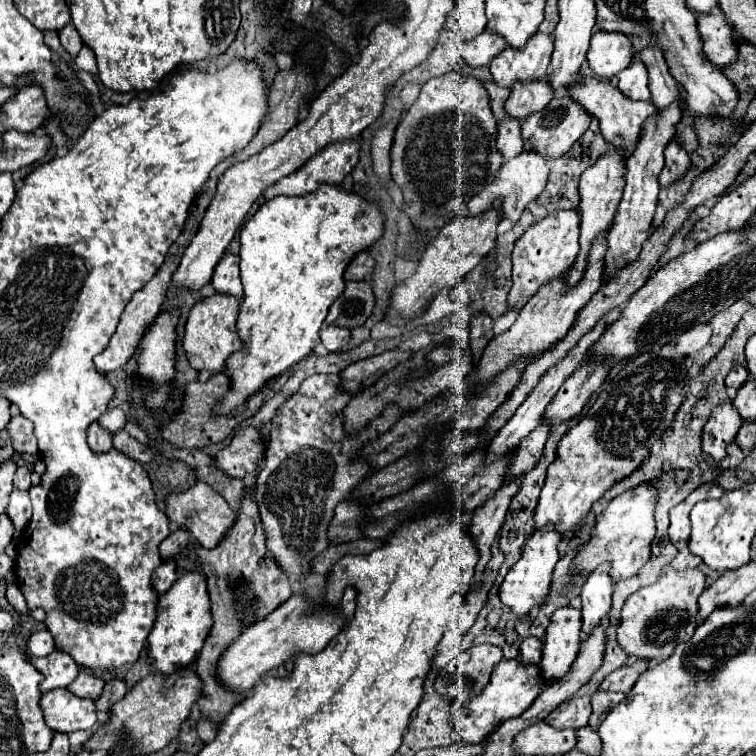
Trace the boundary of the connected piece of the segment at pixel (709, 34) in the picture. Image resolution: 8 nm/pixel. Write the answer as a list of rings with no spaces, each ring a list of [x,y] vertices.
[[[696,15],[698,33],[704,43],[704,55],[716,63],[718,67],[724,67],[726,63],[734,63],[738,59],[738,49],[734,43],[732,27],[726,21],[724,15]]]

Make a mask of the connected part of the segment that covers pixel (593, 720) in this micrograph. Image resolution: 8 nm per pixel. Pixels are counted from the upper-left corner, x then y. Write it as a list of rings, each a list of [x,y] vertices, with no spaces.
[[[596,691],[592,695],[592,715],[590,715],[590,727],[596,731],[600,723],[606,719],[606,715],[612,711],[614,705],[618,705],[624,699],[622,693],[610,693],[610,691]]]

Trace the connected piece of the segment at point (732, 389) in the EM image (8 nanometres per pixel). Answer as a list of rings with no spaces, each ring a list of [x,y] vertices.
[[[744,365],[732,367],[732,371],[730,371],[728,377],[726,377],[726,391],[728,391],[728,397],[730,397],[730,399],[734,399],[738,387],[740,387],[746,379],[748,379],[748,371],[746,371]]]

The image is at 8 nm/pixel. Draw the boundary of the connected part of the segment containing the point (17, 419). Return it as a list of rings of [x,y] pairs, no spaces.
[[[14,415],[6,429],[8,429],[8,435],[12,439],[12,447],[16,453],[38,453],[34,427],[26,417]]]

